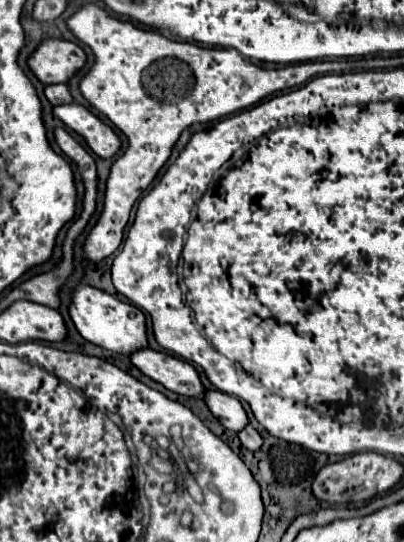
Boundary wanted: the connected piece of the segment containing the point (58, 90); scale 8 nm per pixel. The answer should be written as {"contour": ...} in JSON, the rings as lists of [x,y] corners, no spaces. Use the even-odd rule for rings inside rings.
{"contour":[[[59,83],[59,85],[47,85],[45,87],[45,97],[51,105],[61,105],[61,103],[71,103],[69,87]]]}

